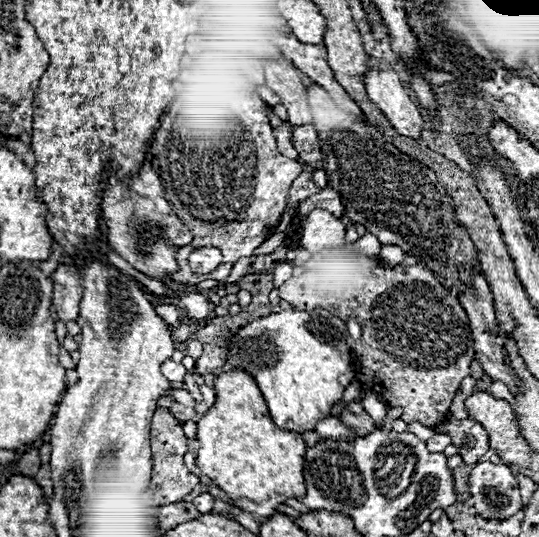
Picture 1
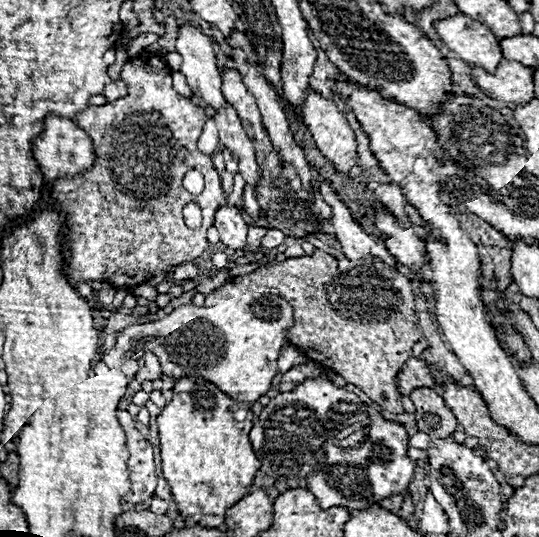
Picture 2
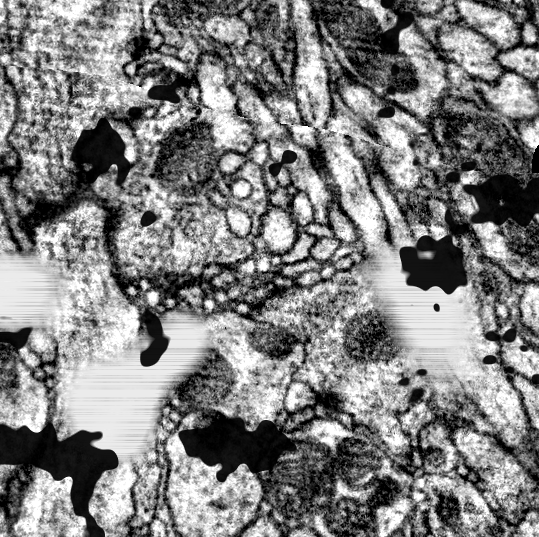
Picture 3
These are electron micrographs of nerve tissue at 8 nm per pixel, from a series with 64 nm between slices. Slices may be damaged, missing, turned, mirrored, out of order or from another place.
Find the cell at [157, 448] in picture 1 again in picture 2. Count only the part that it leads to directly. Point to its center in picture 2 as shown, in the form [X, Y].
[143, 478]

